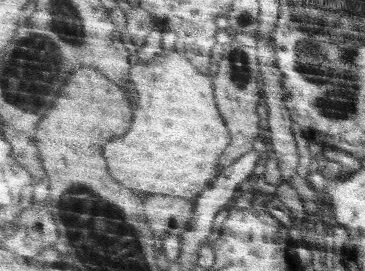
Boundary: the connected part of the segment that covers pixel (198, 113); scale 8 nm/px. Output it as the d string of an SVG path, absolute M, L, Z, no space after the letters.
M173 51L161 53L148 63L136 65L132 71L132 81L136 83L136 89L140 93L136 125L132 127L132 133L128 133L128 137L122 137L108 145L108 153L104 155L108 157L108 161L112 161L112 173L116 173L116 179L124 181L124 185L132 189L186 199L198 197L220 175L220 159L232 145L232 133L214 95L214 79L210 74L205 75L200 71L186 55Z

